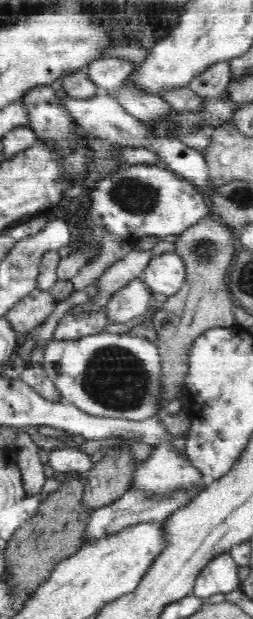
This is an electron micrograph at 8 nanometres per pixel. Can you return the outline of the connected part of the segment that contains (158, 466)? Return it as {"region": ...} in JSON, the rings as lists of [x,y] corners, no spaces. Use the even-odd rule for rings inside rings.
{"region":[[[159,442],[151,446],[150,456],[146,460],[137,462],[135,477],[132,479],[131,488],[144,488],[144,491],[155,492],[156,495],[168,494],[177,488],[192,488],[195,484],[208,484],[203,473],[191,466],[189,456],[183,451],[175,451],[173,442]]]}

